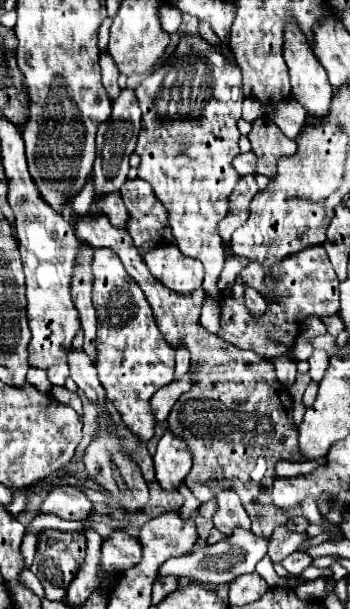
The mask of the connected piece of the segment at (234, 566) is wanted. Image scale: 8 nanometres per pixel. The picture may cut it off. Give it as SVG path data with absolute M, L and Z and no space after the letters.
M252 531L234 533L232 537L218 543L218 557L210 557L202 551L194 551L194 553L188 553L184 557L172 557L158 569L156 577L158 579L166 577L166 575L174 575L178 579L188 577L192 583L200 583L200 585L232 583L236 577L254 571L256 563L266 555L266 545L268 545L268 541L264 537L256 537Z

